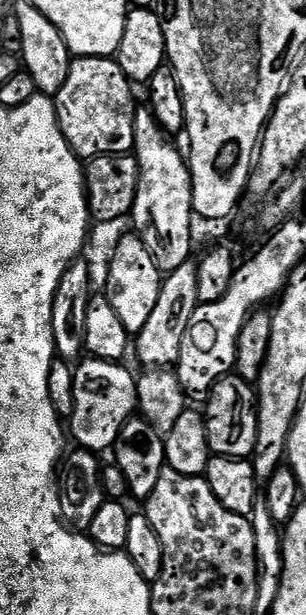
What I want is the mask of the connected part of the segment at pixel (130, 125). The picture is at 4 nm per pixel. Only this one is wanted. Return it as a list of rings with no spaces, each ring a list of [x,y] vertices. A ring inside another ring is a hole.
[[[73,57],[70,72],[66,76],[66,84],[54,95],[58,124],[62,128],[62,136],[66,136],[66,144],[81,160],[97,158],[103,154],[127,154],[134,147],[134,120],[138,103],[132,95],[133,83],[128,81],[126,72],[111,58],[77,58]]]

